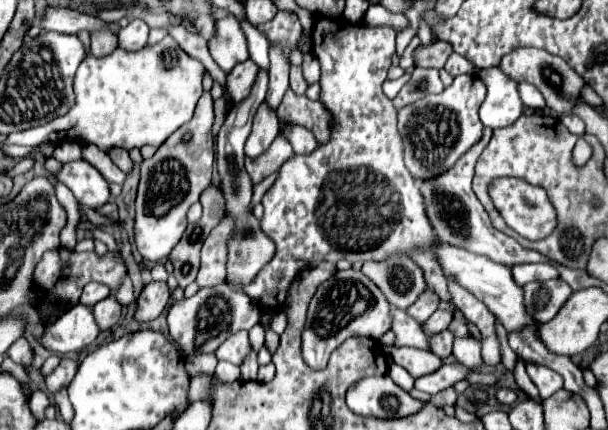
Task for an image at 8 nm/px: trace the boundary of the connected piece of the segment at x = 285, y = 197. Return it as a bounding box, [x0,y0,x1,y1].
[243,16,539,332]

